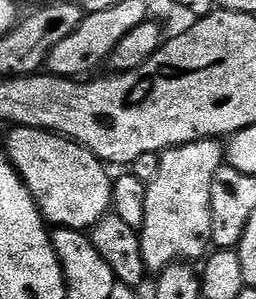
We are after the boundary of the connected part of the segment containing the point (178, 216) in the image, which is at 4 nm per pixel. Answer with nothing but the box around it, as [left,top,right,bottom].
[138,138,225,272]

